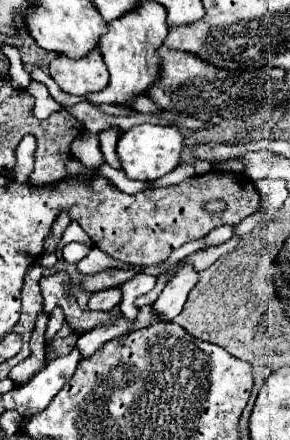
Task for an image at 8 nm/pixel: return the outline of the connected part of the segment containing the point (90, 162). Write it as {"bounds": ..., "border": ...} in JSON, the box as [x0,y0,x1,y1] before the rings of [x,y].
{"bounds":[71,134,104,168],"border":[[[81,134],[73,141],[71,145],[71,153],[80,160],[84,166],[88,168],[98,168],[104,164],[104,156],[100,151],[99,137],[97,134],[89,134],[82,136]]]}

